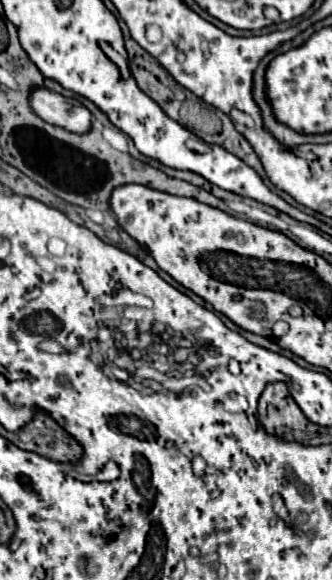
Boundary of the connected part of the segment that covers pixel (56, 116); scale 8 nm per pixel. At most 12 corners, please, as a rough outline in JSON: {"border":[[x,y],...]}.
{"border":[[38,87],[32,111],[74,133],[90,129],[92,115],[76,99]]}

